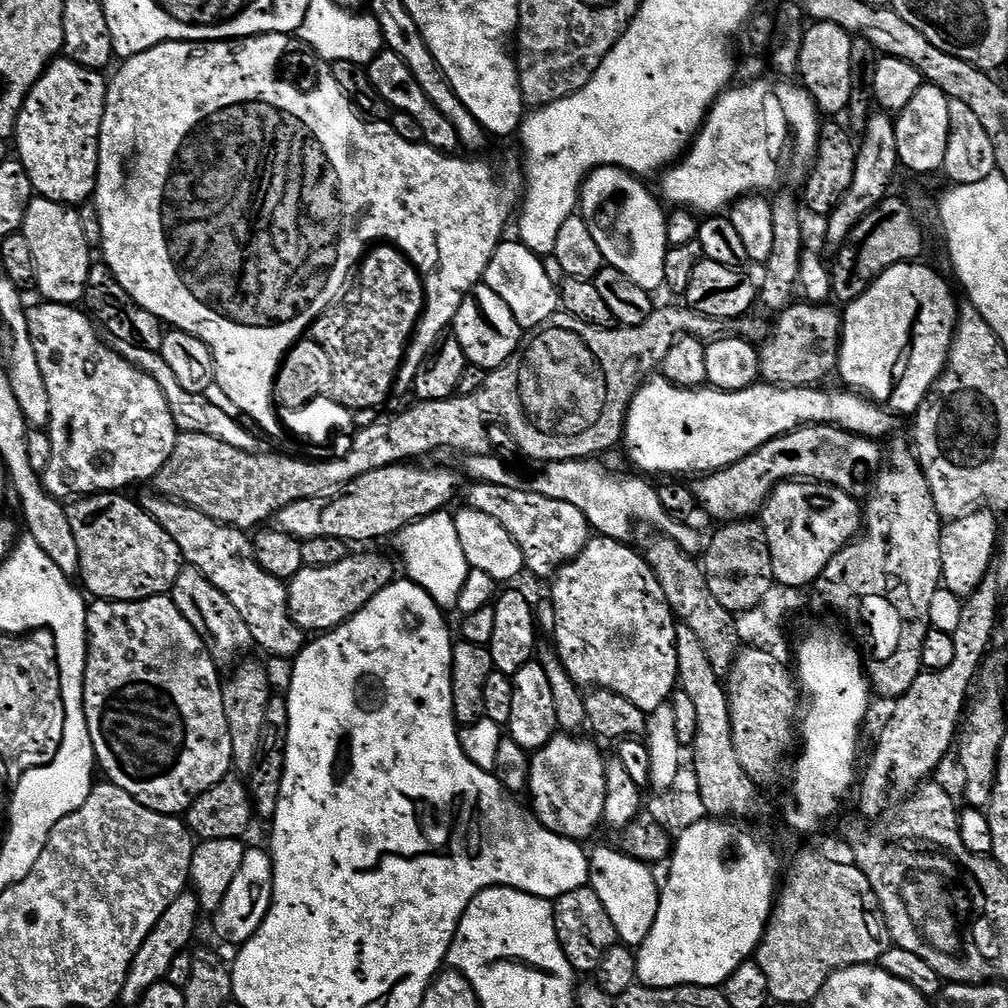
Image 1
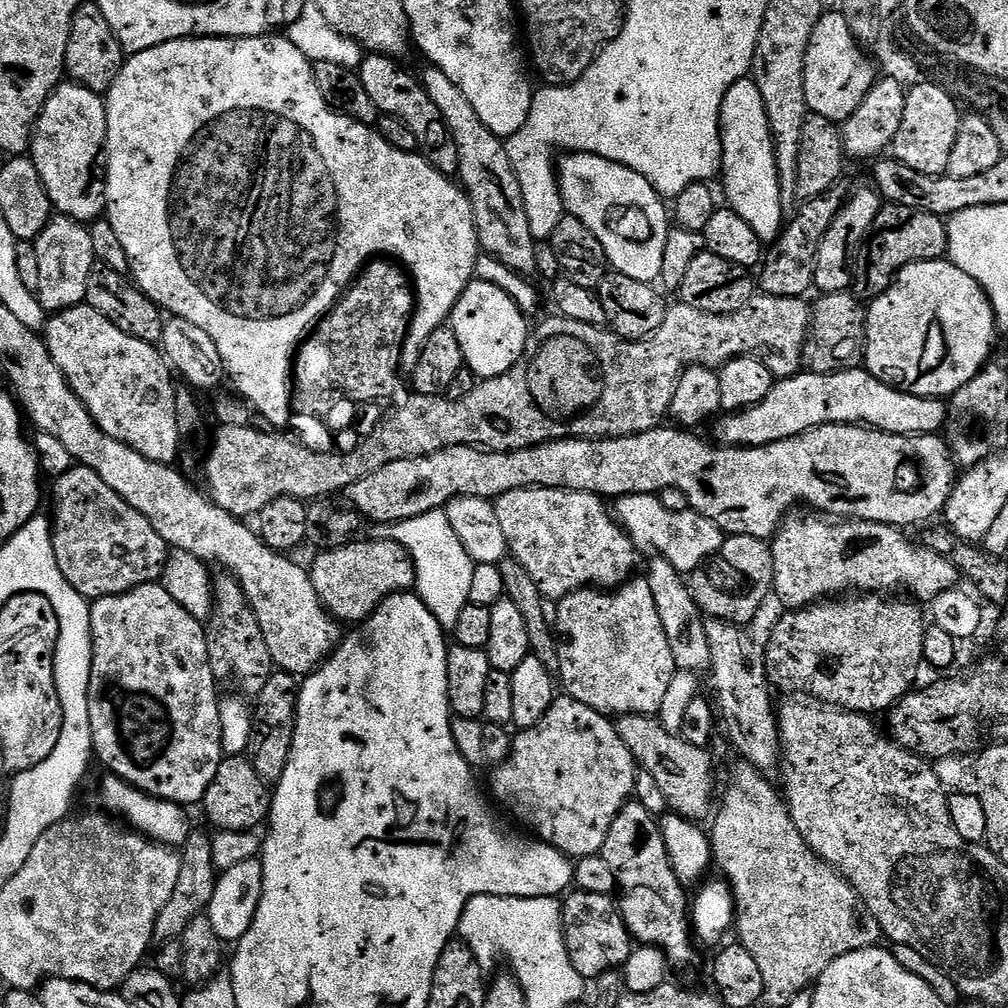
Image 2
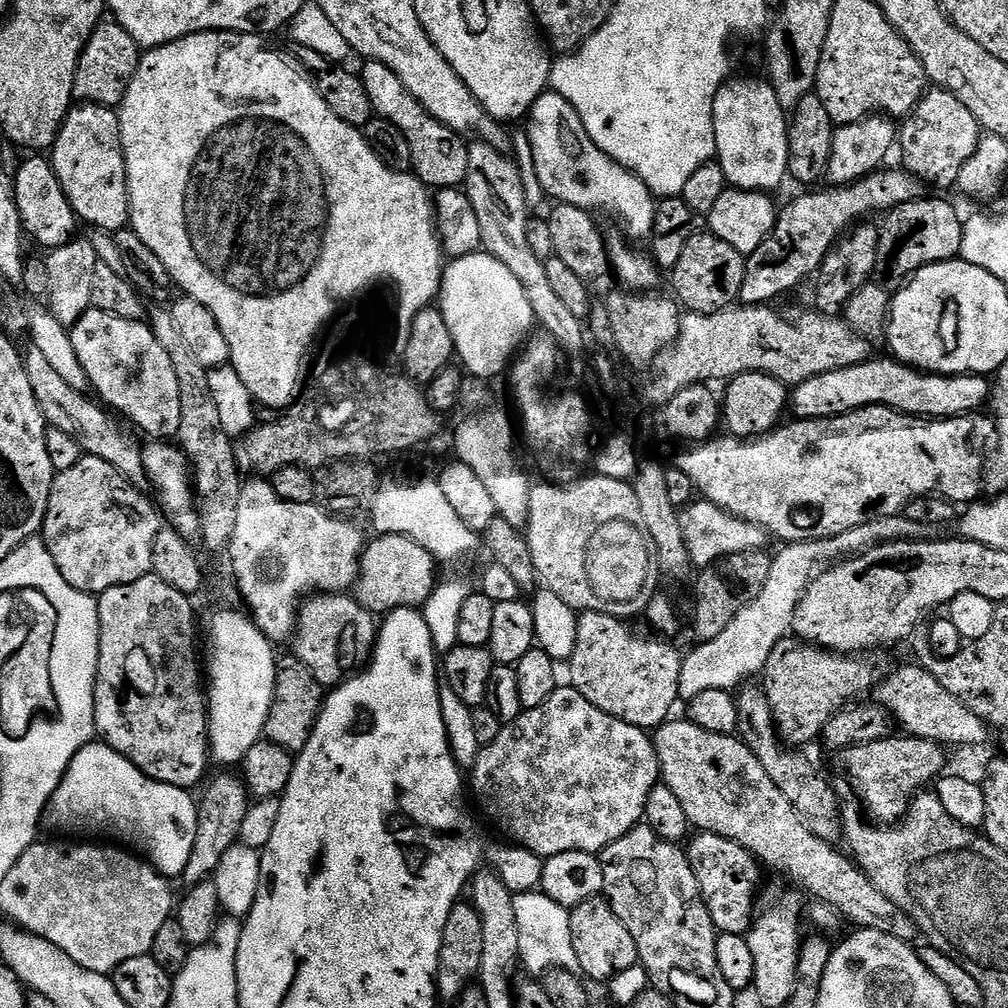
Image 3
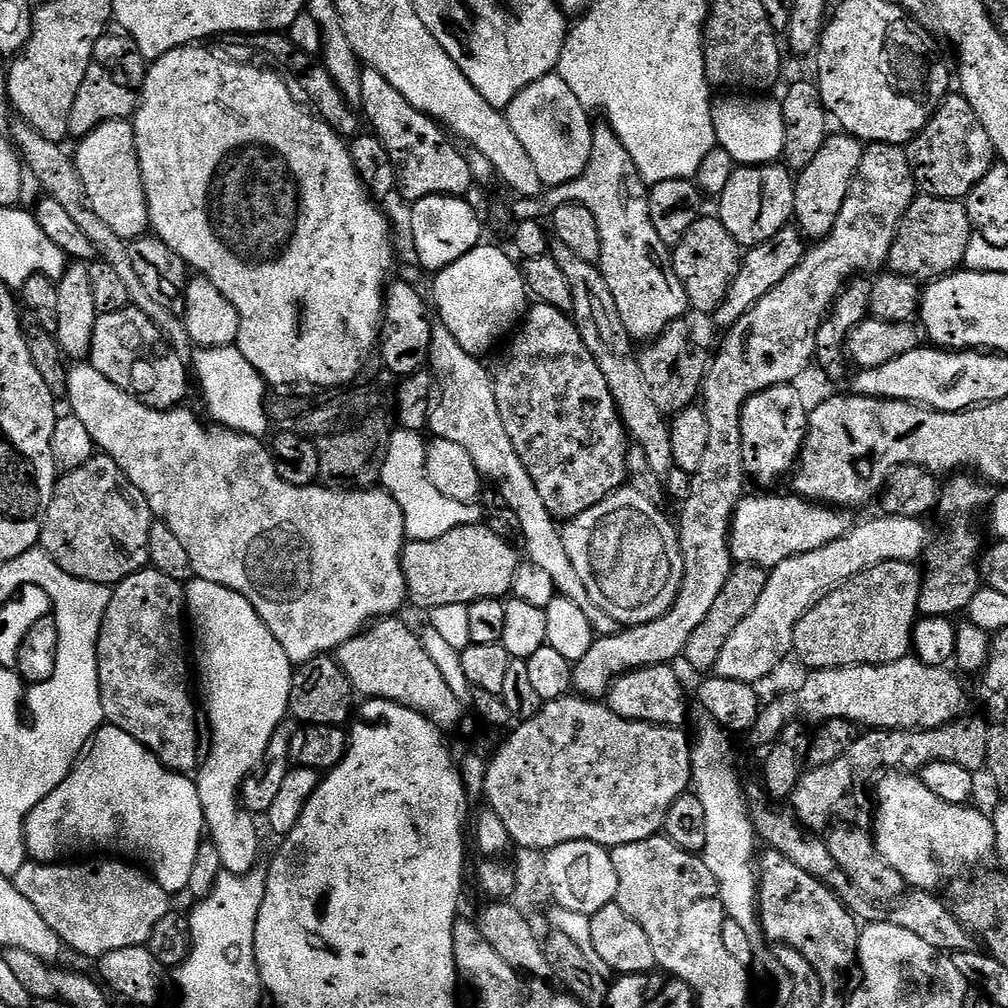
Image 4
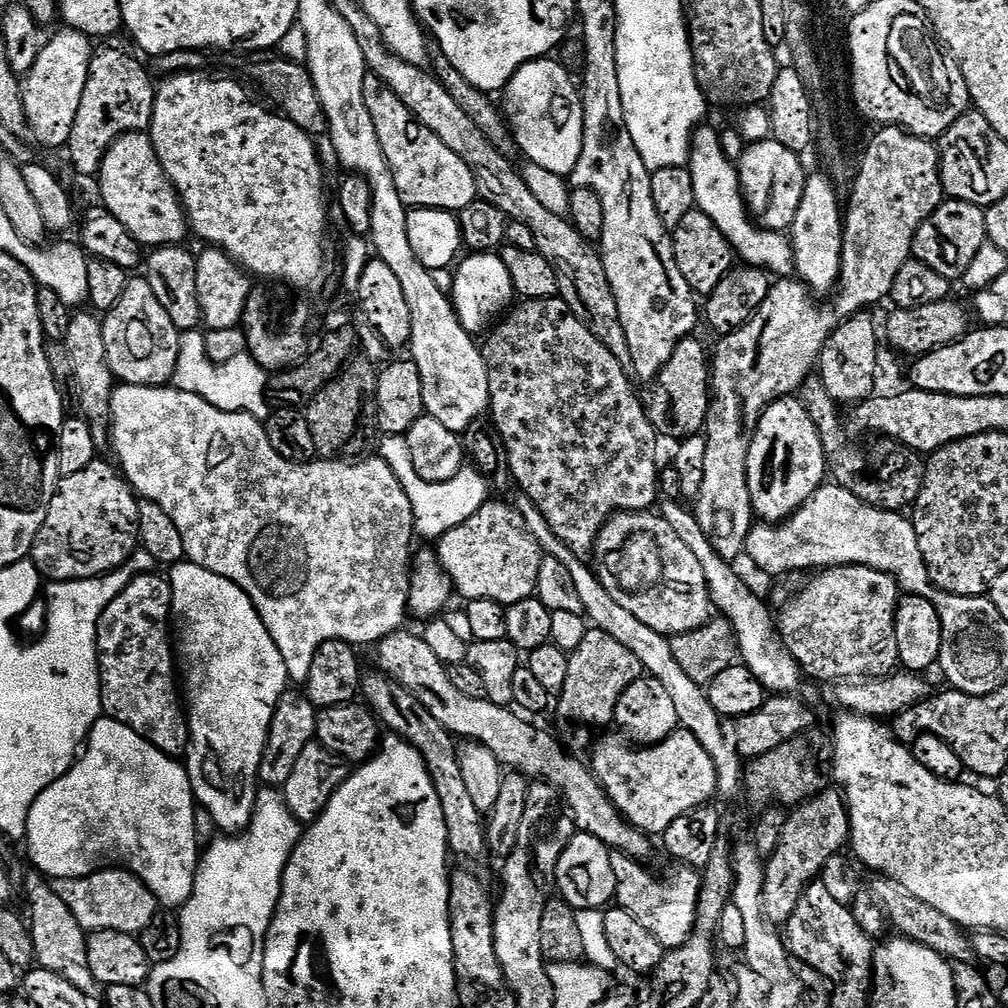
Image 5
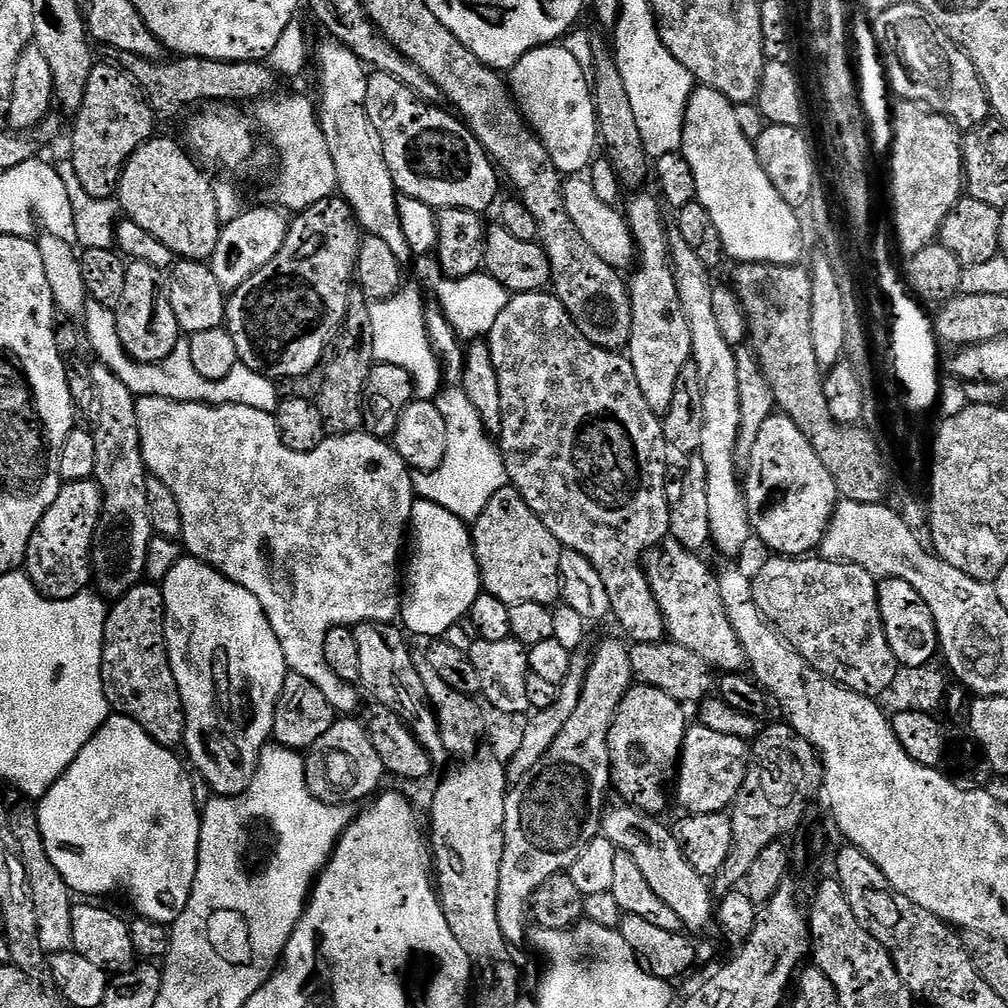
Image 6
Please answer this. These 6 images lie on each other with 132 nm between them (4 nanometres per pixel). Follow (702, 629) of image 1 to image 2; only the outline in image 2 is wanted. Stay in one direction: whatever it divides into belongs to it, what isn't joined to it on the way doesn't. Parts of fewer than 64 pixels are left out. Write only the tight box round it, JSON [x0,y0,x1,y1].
[706,619,781,773]

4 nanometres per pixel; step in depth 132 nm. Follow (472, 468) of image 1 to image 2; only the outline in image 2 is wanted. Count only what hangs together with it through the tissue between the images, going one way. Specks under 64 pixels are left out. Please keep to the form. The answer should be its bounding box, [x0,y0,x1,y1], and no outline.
[614,494,721,574]

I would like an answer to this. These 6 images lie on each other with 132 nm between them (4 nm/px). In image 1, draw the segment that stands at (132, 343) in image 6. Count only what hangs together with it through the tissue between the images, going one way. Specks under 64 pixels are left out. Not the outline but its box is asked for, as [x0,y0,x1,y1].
[27,303,178,502]

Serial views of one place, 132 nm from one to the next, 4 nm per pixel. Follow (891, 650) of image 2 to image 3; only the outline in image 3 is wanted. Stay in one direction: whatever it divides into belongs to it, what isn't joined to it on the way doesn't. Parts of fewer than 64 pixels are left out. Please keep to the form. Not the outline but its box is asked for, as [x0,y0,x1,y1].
[762,638,882,750]

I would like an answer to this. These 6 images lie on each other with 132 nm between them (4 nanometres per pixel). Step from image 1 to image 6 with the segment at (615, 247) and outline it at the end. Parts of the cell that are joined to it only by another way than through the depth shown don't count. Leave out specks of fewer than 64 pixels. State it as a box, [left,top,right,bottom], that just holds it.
[510,46,598,174]

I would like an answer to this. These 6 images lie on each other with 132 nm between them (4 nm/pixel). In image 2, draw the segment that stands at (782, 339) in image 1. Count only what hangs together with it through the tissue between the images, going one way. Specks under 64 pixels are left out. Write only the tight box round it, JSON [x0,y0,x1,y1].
[804,291,866,376]

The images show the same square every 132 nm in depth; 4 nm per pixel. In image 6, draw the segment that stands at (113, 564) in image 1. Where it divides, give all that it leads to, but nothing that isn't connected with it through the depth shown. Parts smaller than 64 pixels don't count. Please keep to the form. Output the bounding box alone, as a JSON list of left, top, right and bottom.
[23,479,103,600]

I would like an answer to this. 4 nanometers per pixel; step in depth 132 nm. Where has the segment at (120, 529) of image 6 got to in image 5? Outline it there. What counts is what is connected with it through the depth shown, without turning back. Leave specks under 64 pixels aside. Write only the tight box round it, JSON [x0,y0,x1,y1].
[62,310,114,446]

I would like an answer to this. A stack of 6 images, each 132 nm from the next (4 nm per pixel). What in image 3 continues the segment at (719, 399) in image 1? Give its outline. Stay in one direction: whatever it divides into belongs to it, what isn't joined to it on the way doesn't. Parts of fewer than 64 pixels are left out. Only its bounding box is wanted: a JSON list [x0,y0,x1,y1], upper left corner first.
[790,358,990,420]

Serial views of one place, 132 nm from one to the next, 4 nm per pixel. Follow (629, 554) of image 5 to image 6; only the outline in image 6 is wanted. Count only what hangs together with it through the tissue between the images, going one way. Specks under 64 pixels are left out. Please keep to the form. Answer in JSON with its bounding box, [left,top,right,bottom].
[642,538,746,673]

